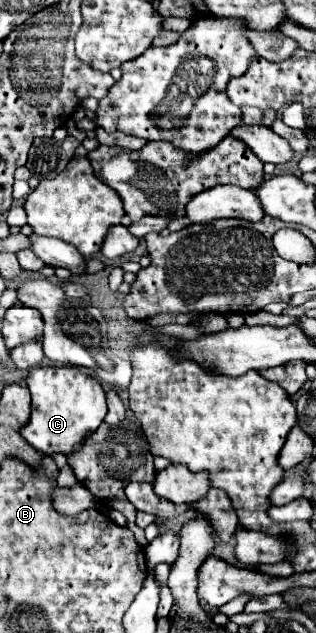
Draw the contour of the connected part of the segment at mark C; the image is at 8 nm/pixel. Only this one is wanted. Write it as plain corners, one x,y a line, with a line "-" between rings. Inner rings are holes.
33,368
27,374
27,386
31,392
31,416
19,434
45,456
71,454
81,448
85,436
89,436
103,422
107,414
105,390
85,370
77,368

